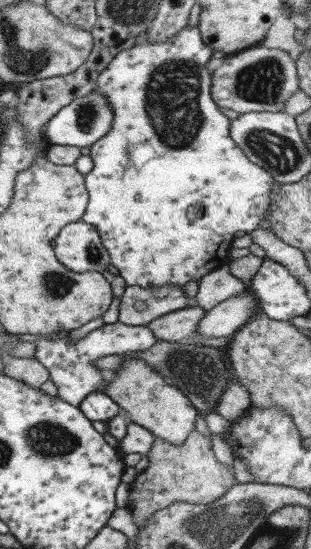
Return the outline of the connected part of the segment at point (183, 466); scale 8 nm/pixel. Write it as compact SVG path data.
M195 429L179 445L171 445L155 437L146 457L147 467L136 474L128 489L126 509L130 510L135 526L143 526L153 512L176 501L210 504L234 485L232 471L217 461L213 454L210 437Z

